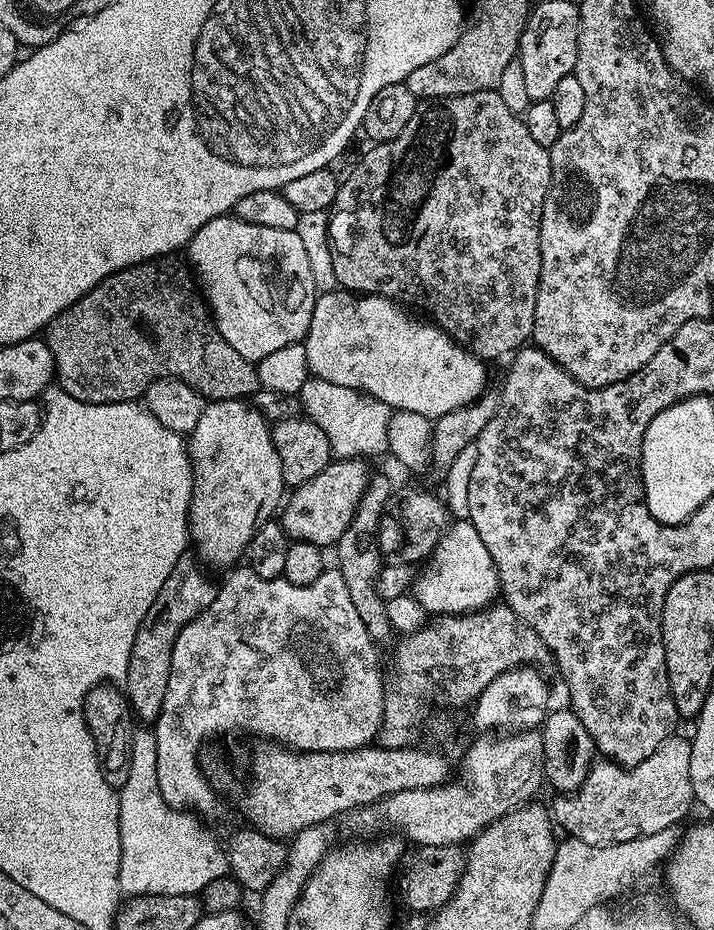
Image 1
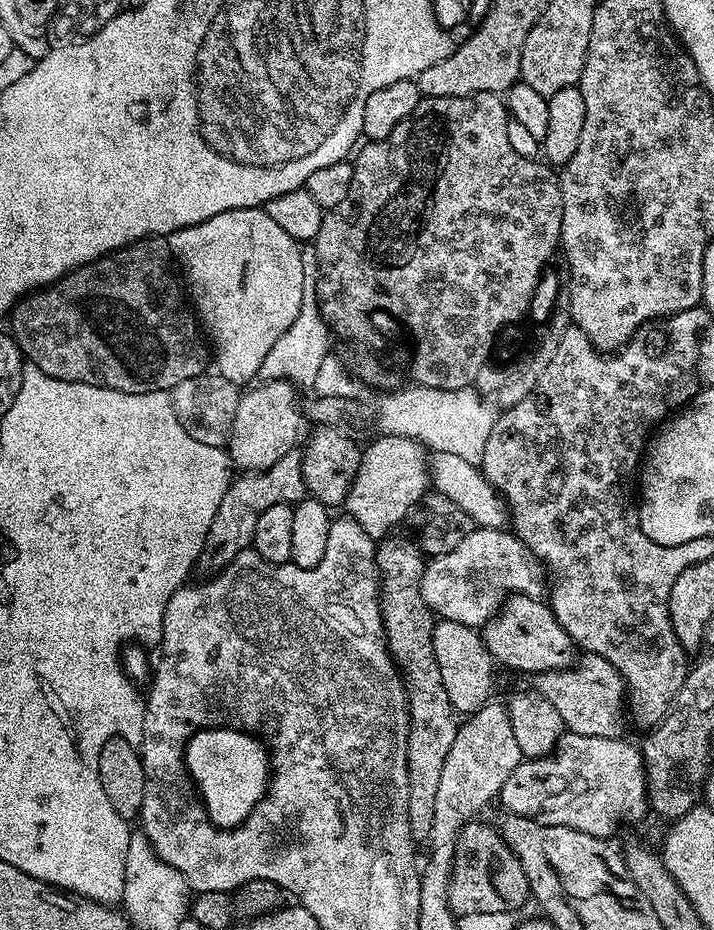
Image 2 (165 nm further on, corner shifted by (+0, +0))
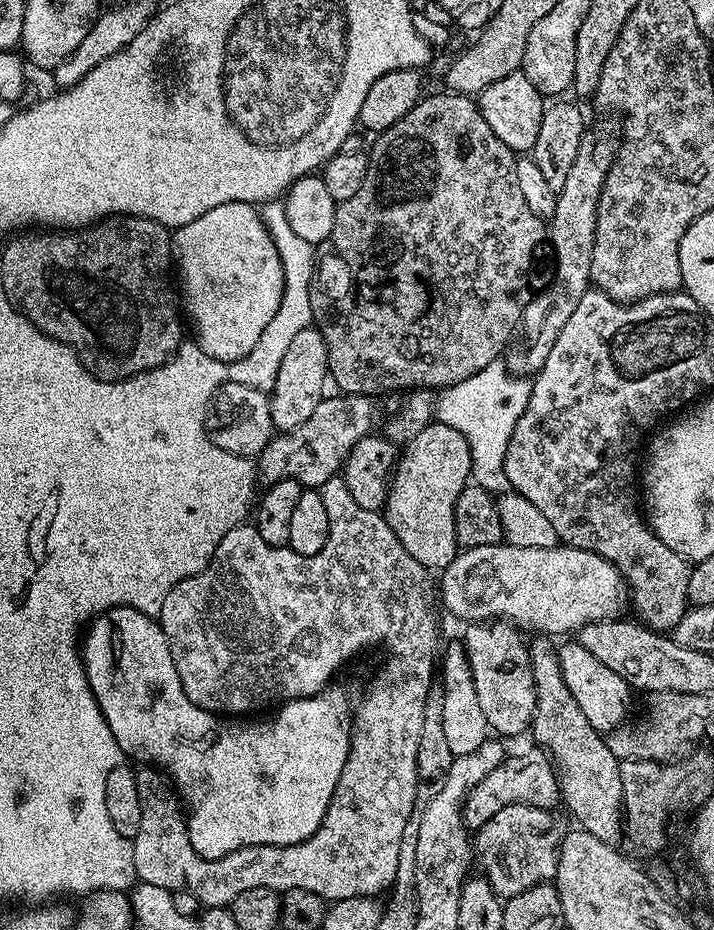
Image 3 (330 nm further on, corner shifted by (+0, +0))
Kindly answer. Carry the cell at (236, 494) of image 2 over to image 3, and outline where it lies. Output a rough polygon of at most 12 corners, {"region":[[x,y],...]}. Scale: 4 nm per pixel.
{"region":[[325,395],[255,457],[261,485],[318,490],[373,435],[377,401]]}

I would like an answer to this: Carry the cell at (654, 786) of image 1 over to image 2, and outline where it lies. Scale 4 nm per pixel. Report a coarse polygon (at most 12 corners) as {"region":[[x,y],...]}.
{"region":[[565,731],[505,813],[615,837],[649,815],[644,754]]}

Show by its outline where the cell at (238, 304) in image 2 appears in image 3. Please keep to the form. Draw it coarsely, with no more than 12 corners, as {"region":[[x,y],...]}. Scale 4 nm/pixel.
{"region":[[226,202],[171,233],[194,342],[241,360],[284,271],[261,209]]}

